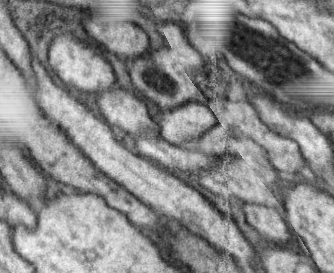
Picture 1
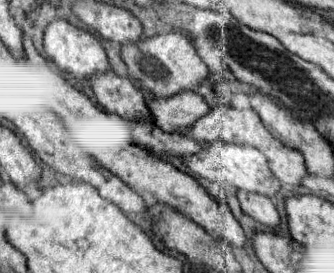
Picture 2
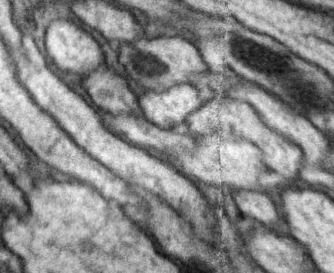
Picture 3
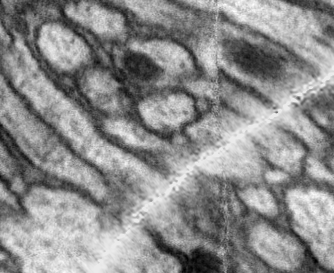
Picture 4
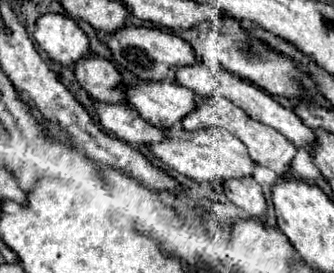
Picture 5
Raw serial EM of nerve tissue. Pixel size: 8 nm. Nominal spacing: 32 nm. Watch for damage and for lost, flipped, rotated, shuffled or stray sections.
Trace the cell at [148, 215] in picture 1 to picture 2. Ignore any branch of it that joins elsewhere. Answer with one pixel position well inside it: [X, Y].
[48, 137]

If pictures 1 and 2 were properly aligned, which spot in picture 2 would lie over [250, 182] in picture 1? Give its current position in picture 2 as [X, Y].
[243, 171]

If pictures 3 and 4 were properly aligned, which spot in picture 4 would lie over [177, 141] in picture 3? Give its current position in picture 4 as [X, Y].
[176, 151]

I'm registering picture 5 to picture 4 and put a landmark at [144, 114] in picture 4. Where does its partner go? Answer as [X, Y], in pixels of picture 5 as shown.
[144, 107]

